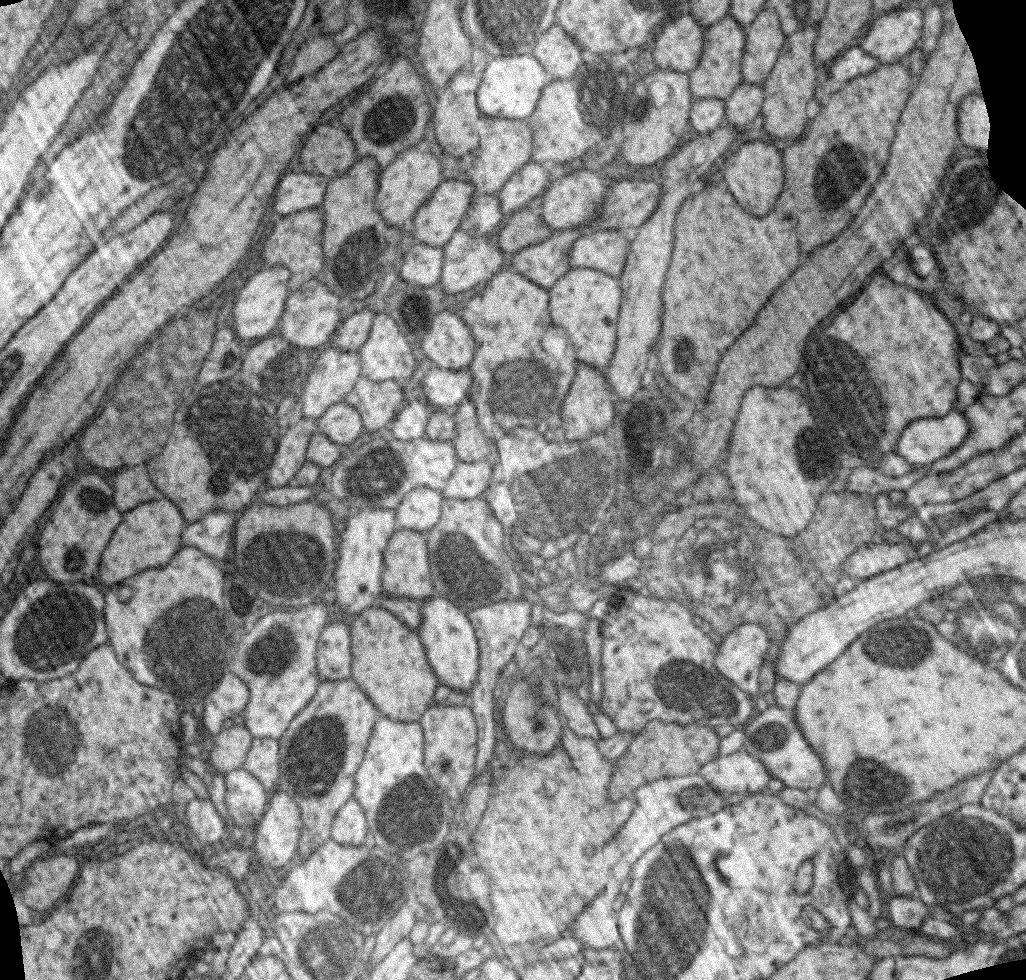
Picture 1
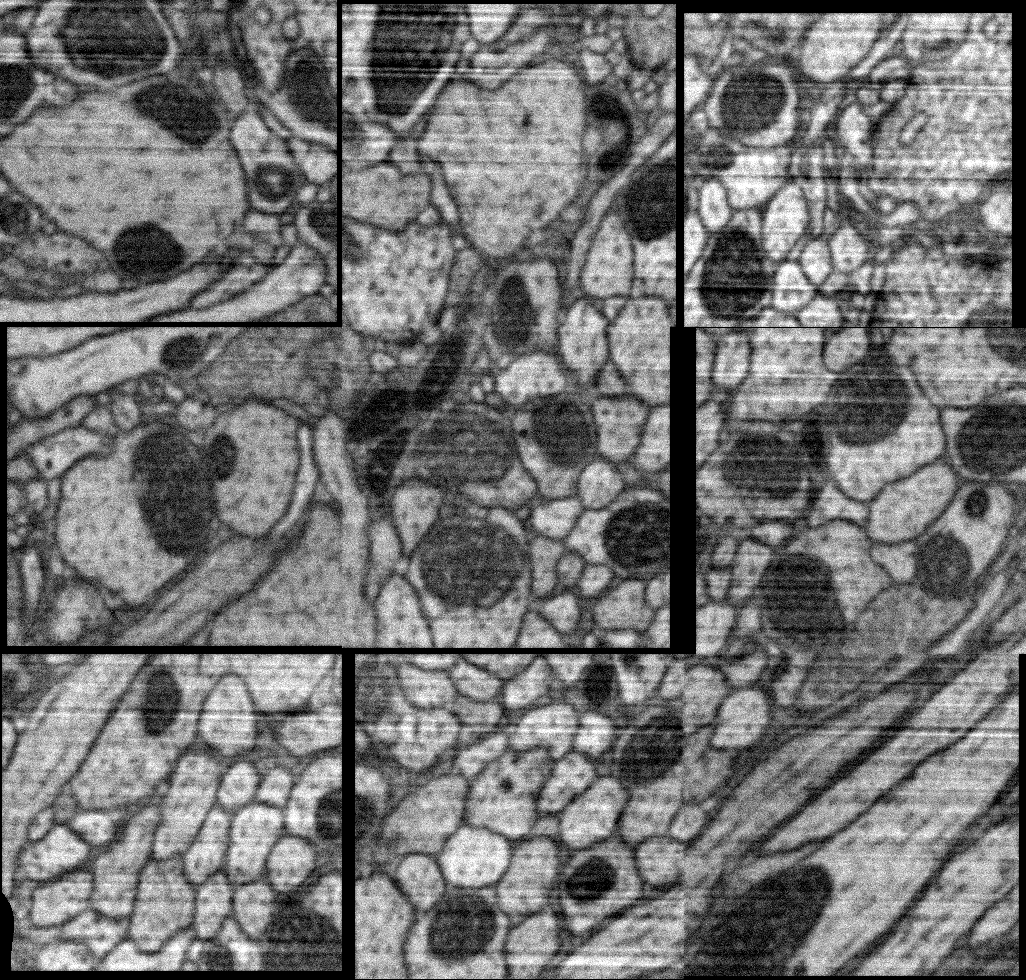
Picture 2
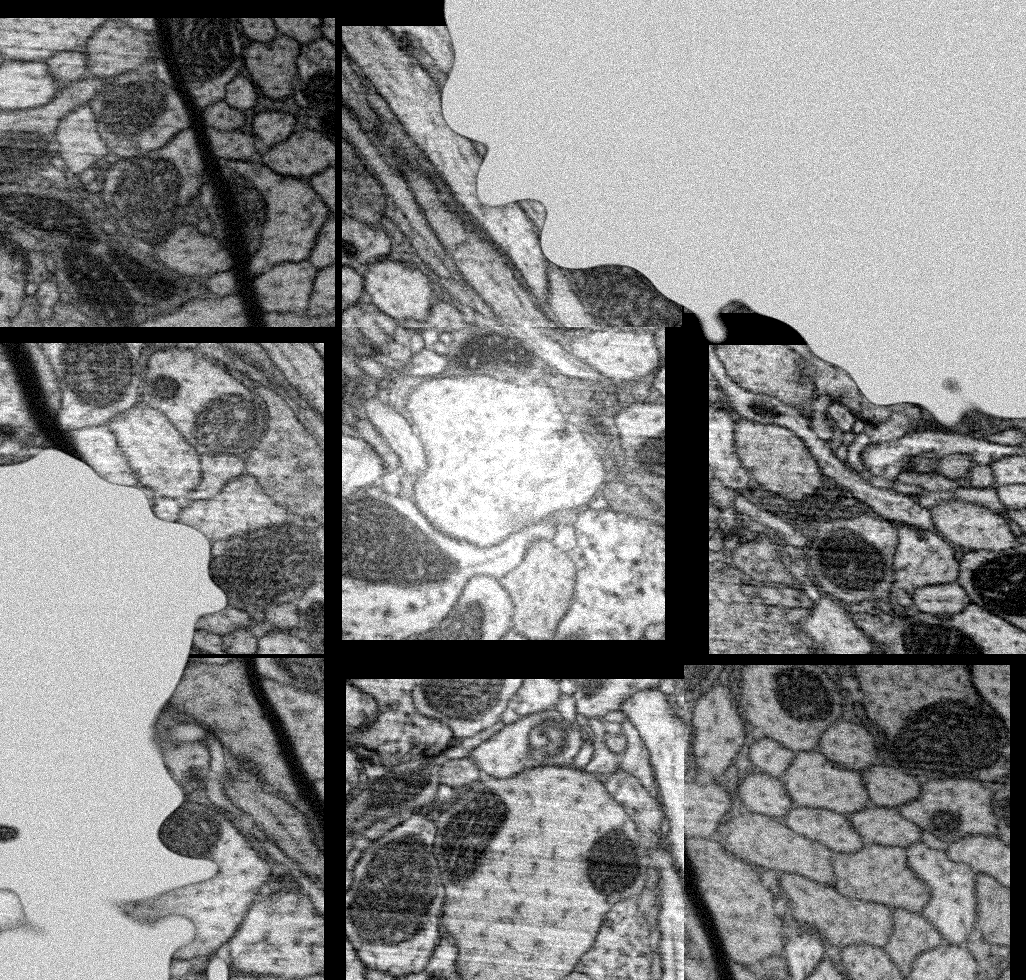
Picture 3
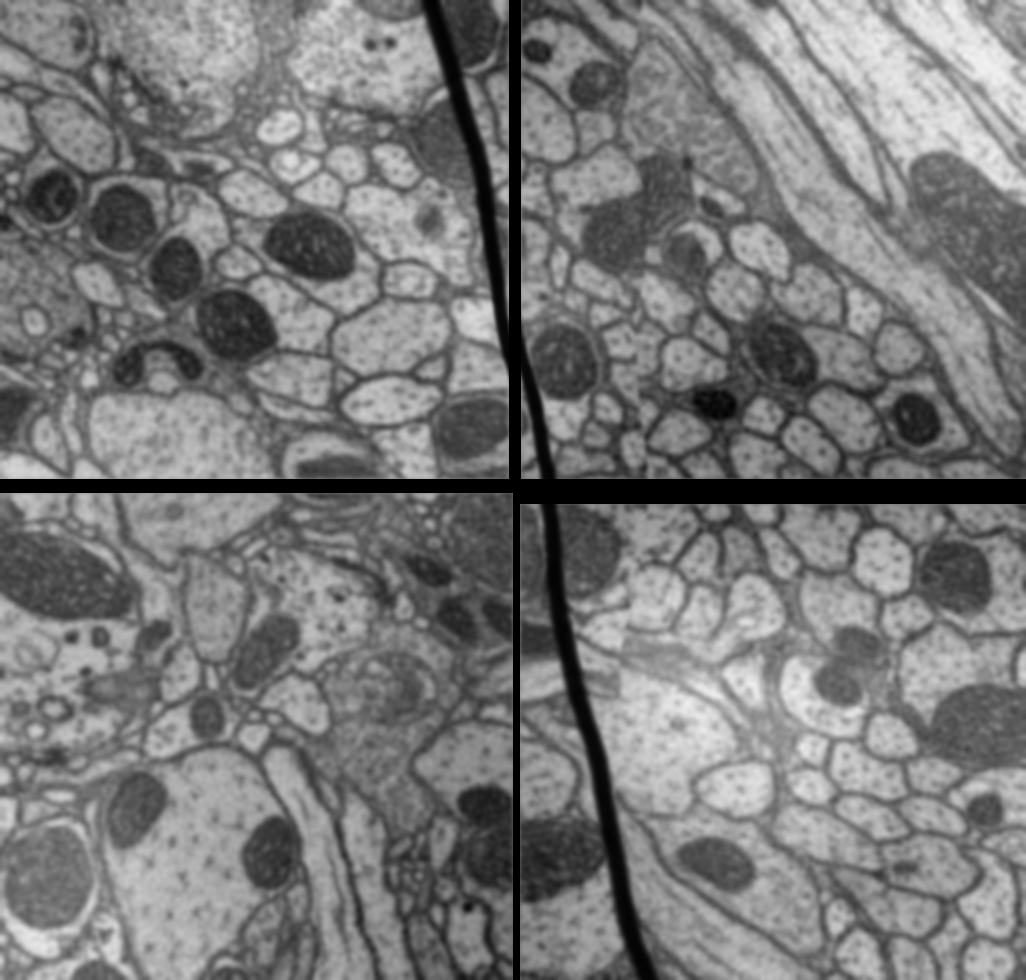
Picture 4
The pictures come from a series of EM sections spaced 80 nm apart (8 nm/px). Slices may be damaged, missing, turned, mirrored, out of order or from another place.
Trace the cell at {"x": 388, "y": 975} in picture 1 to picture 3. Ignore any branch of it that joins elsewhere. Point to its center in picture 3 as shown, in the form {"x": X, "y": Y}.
{"x": 831, "y": 624}

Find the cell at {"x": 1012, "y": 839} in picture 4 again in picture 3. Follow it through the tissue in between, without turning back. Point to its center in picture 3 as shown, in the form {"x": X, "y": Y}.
{"x": 988, "y": 855}

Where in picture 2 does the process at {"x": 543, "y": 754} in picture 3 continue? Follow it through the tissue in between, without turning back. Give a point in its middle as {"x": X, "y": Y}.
{"x": 273, "y": 180}

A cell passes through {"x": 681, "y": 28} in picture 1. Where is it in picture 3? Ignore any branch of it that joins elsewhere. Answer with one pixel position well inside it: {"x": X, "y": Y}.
{"x": 847, "y": 745}

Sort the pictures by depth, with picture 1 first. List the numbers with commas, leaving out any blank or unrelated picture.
1, 4, 2, 3

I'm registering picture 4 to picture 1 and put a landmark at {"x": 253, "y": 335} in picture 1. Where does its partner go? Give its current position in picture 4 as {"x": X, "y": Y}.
{"x": 734, "y": 242}

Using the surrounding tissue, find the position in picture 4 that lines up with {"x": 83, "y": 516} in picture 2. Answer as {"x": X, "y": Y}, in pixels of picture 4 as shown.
{"x": 550, "y": 953}

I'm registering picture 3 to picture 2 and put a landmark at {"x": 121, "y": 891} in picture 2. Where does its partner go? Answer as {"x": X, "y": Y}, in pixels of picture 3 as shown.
{"x": 874, "y": 920}

